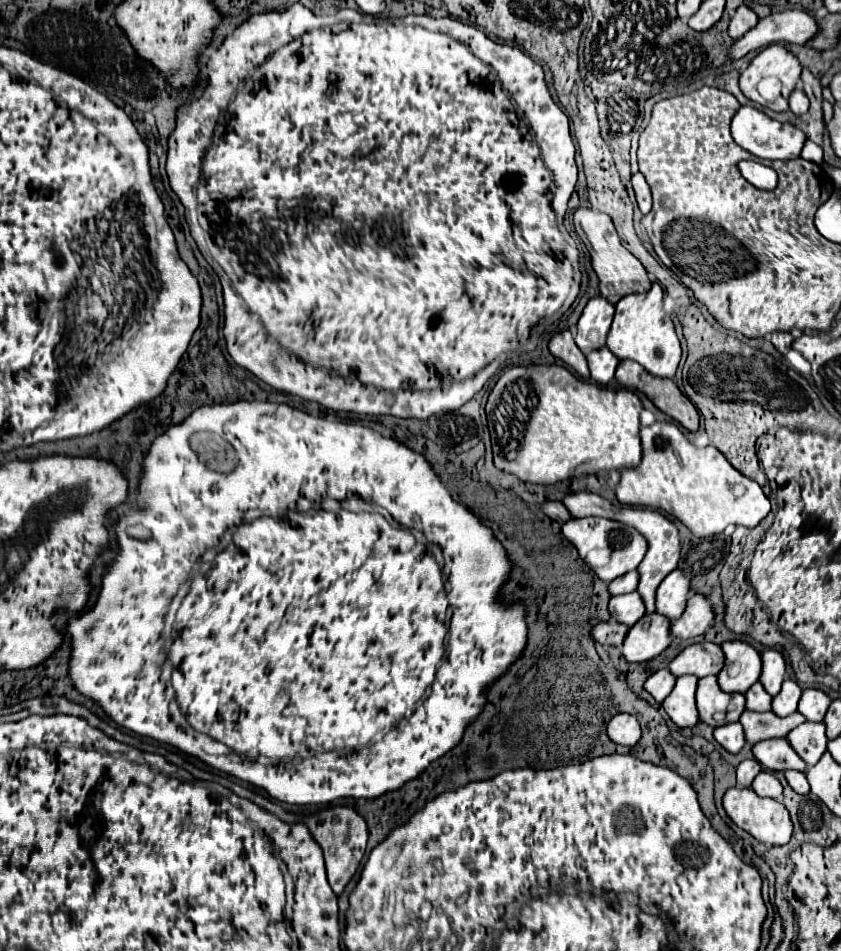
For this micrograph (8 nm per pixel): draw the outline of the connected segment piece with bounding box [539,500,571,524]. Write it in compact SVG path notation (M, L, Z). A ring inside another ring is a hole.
M547 500L547 502L543 502L541 506L539 506L545 514L549 514L549 518L553 518L555 522L565 522L567 518L571 518L571 514L567 514L567 510L565 510L565 506L561 506L561 502L553 502L553 500Z

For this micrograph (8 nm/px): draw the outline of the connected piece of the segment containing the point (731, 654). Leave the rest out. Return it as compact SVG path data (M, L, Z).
M727 640L721 644L721 650L725 654L725 664L717 674L719 688L743 694L761 676L761 654L743 640Z

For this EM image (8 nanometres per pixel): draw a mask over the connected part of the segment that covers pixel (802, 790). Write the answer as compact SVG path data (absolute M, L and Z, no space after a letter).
M789 770L789 772L785 772L785 778L787 778L789 786L791 786L795 792L799 792L799 794L807 794L807 792L809 792L809 784L807 784L807 778L805 778L803 772L799 772L799 770Z

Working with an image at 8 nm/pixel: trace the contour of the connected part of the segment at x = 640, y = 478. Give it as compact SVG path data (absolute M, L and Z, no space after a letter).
M673 422L641 428L641 446L641 464L621 470L621 482L615 488L621 504L667 512L679 518L697 538L719 534L729 524L755 528L771 512L771 502L757 482L737 472L715 446L695 448Z

